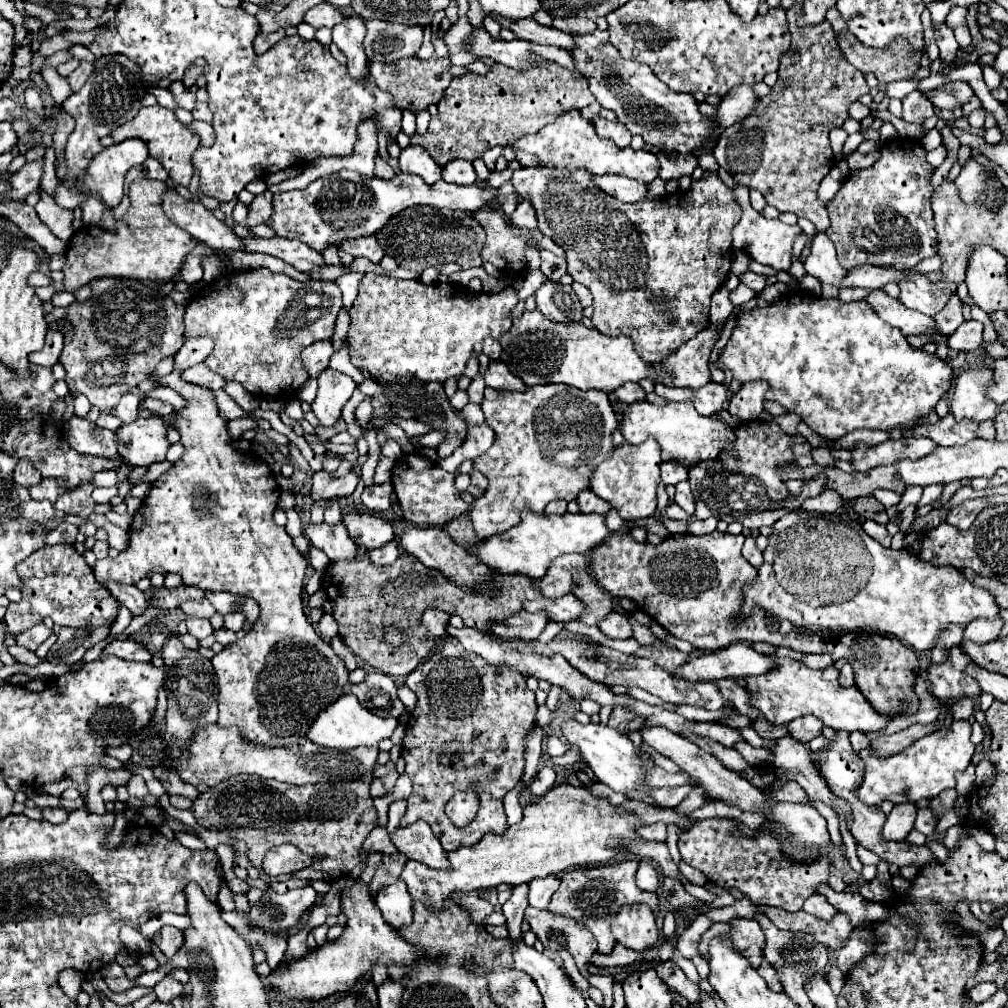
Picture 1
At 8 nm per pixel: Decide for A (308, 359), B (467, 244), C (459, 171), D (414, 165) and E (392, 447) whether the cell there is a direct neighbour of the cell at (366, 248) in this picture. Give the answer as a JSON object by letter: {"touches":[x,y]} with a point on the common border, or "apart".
{"A":"apart","B":{"touches":[379,244]},"C":"apart","D":"apart","E":"apart"}

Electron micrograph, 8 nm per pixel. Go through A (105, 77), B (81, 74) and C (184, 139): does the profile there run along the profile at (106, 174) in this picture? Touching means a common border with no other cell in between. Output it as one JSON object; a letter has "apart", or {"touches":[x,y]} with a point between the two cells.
{"A":{"touches":[92,157]},"B":"apart","C":{"touches":[131,138]}}

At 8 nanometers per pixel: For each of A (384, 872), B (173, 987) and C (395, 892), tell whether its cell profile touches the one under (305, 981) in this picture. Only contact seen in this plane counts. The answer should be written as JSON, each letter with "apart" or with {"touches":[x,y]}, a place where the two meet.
{"A":{"touches":[370,890]},"B":"apart","C":{"touches":[382,915]}}

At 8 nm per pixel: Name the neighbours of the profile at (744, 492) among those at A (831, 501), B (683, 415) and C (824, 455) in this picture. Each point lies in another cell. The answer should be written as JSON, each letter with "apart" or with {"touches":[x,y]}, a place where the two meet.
{"A":{"touches":[806,499]},"B":{"touches":[732,443]},"C":{"touches":[814,459]}}

